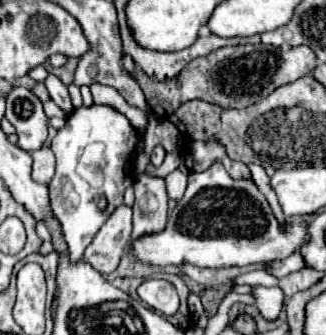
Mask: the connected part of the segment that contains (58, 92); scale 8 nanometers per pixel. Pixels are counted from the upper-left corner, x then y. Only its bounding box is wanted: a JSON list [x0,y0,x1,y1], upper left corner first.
[44,72,74,114]

